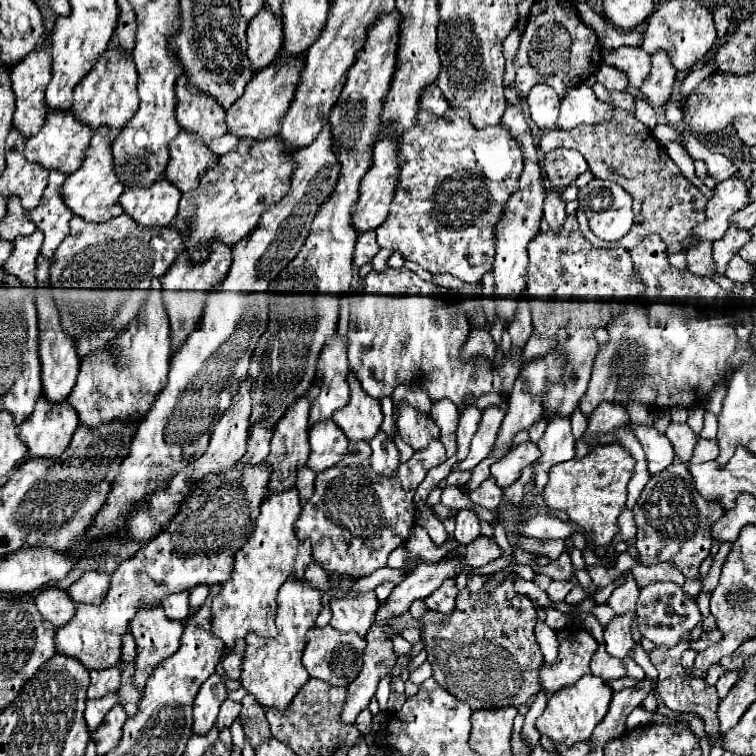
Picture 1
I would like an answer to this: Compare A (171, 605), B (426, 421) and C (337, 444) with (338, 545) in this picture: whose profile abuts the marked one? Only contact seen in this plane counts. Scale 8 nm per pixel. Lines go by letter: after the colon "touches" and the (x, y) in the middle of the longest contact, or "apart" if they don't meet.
A: apart
B: touches (427, 445)
C: touches (338, 462)

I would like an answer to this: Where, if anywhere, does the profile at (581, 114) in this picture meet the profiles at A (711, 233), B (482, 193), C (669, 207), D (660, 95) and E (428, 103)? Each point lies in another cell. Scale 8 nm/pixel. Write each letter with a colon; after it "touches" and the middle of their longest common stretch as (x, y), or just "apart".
A: apart
B: apart
C: touches (588, 123)
D: apart
E: apart

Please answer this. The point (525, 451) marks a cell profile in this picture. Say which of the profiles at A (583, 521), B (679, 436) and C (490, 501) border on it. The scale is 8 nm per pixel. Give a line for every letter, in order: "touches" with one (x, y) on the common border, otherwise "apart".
A: apart
B: apart
C: touches (496, 482)

